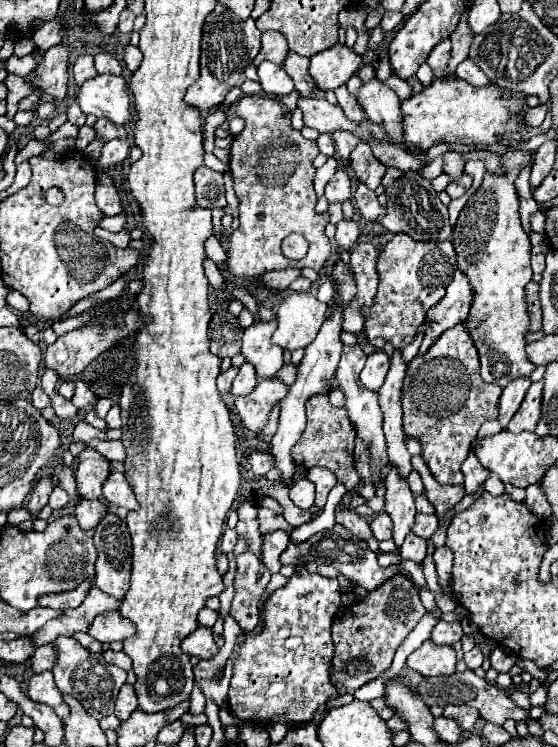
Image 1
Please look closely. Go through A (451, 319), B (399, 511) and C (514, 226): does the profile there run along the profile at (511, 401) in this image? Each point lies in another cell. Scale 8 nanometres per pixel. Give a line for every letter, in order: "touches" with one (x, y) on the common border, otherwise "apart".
A: apart
B: apart
C: touches (514, 379)

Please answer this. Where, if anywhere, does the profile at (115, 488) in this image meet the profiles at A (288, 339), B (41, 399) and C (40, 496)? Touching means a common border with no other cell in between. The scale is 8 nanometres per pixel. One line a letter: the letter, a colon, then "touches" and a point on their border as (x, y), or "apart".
A: apart
B: apart
C: apart

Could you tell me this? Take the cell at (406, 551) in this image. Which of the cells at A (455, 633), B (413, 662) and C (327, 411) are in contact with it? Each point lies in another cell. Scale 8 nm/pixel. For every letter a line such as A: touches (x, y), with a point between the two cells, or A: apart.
A: apart
B: apart
C: apart

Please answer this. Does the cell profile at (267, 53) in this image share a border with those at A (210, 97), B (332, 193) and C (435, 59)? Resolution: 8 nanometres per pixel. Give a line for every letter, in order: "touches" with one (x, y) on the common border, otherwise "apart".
A: touches (259, 50)
B: apart
C: apart

